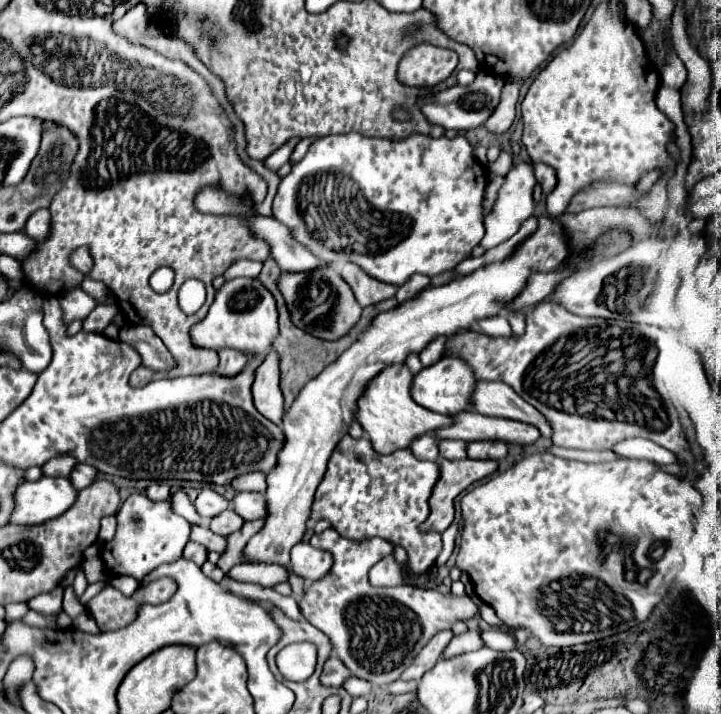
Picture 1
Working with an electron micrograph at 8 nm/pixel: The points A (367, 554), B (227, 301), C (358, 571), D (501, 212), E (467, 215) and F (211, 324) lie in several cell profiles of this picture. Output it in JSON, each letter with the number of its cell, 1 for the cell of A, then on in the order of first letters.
{"A":1,"B":2,"C":1,"D":3,"E":4,"F":2}

